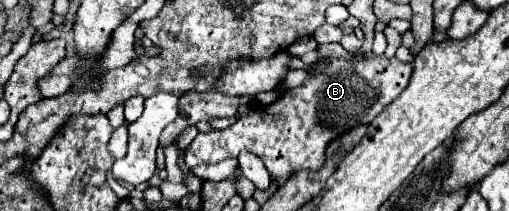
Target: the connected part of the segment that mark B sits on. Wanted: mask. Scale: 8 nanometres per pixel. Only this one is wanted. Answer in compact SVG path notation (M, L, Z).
M367 53L367 61L331 59L323 73L307 77L301 87L287 89L275 103L263 109L251 105L251 111L239 115L239 119L223 131L199 133L185 151L185 163L193 169L201 163L209 165L239 157L239 151L247 149L261 157L271 177L283 185L285 179L301 167L319 169L325 161L325 147L329 141L351 127L371 123L397 95L401 95L409 85L411 73L411 63L375 53Z

